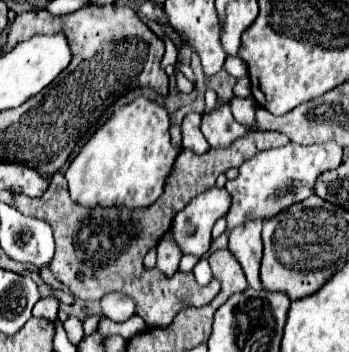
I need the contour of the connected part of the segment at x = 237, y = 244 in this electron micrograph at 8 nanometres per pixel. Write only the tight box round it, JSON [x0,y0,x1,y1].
[229,221,263,289]

